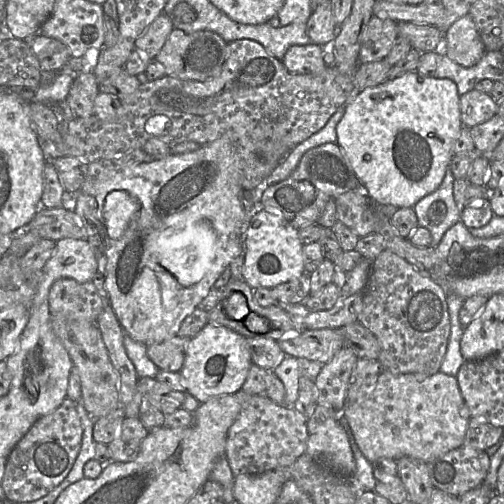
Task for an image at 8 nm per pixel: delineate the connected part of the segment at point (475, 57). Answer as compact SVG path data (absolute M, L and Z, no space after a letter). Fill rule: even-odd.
M469 14L457 19L447 29L440 51L462 67L472 67L480 61L485 47Z

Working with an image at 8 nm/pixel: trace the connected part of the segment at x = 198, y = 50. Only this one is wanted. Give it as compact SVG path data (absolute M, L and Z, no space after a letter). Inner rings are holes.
M174 28L155 60L165 67L165 74L182 80L204 81L217 76L226 58L228 43L217 33L200 30L187 33Z

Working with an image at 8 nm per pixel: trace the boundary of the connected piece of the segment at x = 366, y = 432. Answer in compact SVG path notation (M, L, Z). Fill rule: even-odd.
M381 370L374 390L365 400L347 403L346 394L343 415L357 446L370 462L408 456L427 463L464 445L471 418L457 378L441 371L427 376Z

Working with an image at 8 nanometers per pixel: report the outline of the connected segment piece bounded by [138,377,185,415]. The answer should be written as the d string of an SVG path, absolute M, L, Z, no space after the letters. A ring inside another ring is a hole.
M152 377L138 378L138 391L165 415L182 407L185 393L176 391Z

